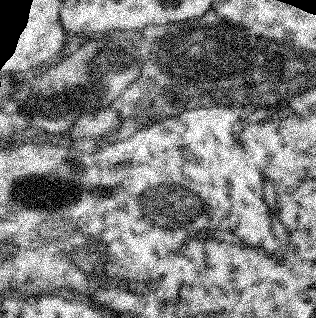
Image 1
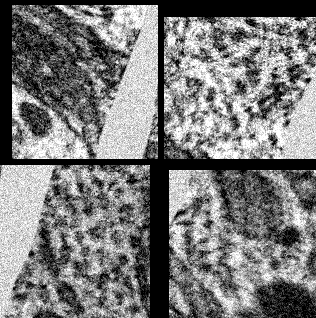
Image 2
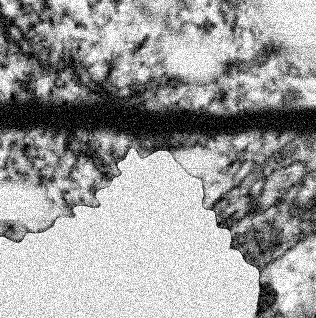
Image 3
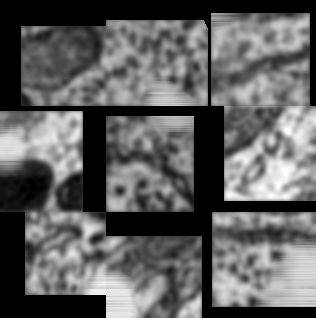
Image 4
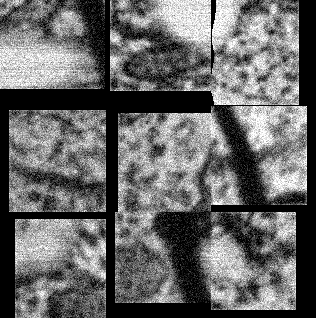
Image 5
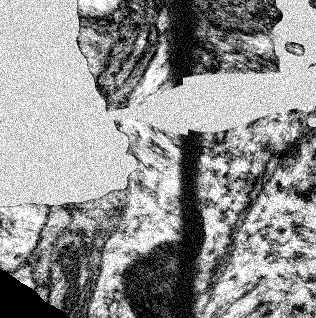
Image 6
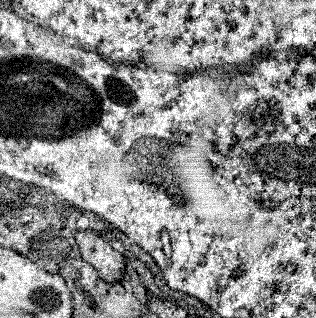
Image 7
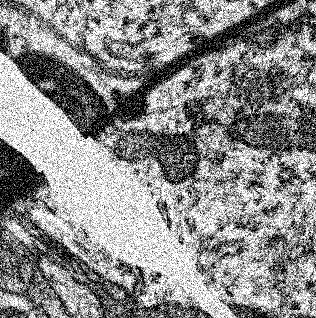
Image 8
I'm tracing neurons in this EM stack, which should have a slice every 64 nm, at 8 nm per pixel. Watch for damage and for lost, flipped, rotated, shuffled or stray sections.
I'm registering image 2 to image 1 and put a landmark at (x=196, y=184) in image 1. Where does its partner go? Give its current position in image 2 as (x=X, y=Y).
(x=223, y=195)

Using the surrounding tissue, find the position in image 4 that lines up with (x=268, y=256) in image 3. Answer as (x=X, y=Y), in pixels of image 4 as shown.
(x=137, y=240)

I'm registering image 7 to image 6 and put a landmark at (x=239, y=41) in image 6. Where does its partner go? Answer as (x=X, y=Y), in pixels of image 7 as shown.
(x=265, y=145)

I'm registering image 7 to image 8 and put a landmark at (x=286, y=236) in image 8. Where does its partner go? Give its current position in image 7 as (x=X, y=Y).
(x=265, y=266)

